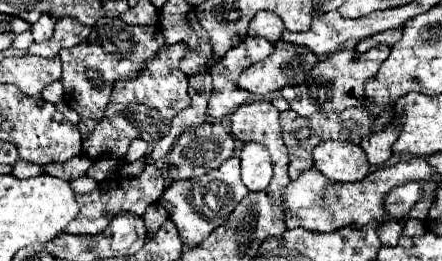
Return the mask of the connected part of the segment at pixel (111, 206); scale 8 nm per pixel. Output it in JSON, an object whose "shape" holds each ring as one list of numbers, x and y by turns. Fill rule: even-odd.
{"shape":[[147,165,145,171,139,177,123,177,123,175,113,175,105,181,99,183,97,189,93,189,91,193,85,195,77,195,77,203,81,207,79,215,67,225,65,233,71,235,97,235,103,233,107,229,107,225,111,223,111,219,121,213,121,211,131,211,137,215,143,215,147,205,159,201,159,197,165,191,165,179,163,179,163,171,157,169,155,165]]}

